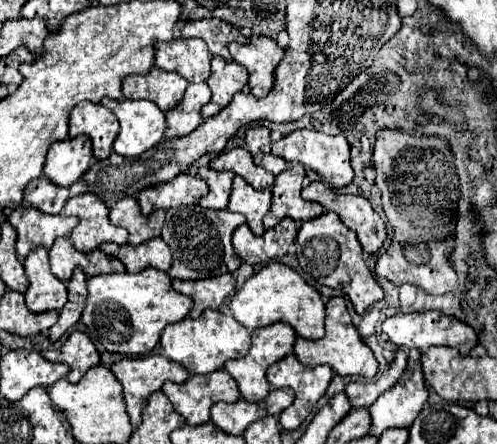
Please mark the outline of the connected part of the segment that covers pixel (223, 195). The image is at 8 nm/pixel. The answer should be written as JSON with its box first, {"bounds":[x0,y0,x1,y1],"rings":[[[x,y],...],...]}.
{"bounds":[199,167,233,209],"rings":[[[199,167],[199,177],[207,181],[209,193],[199,201],[199,205],[207,209],[227,209],[227,201],[231,195],[231,185],[233,185],[233,173],[219,173],[211,167]]]}

